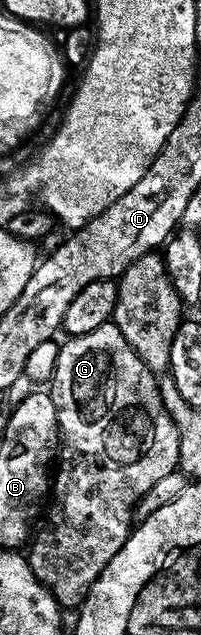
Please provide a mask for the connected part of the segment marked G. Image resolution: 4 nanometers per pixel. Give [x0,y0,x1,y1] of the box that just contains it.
[28,321,180,609]

